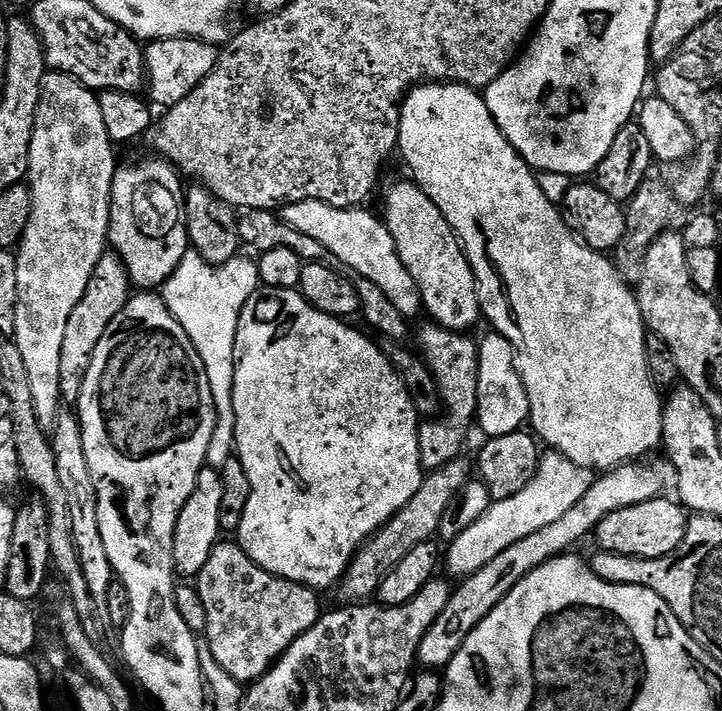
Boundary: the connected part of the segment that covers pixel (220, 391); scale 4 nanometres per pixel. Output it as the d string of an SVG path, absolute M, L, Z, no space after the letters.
M191 250L178 262L174 274L162 286L162 299L174 318L186 330L210 382L210 394L214 397L216 422L210 440L205 463L207 467L219 469L226 464L235 449L234 430L234 366L236 365L236 335L242 306L261 287L260 266L255 259L247 260L238 254L224 264L206 262Z

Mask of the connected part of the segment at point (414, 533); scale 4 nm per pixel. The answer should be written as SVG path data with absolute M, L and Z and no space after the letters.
M464 458L451 460L442 470L432 470L425 475L424 481L418 486L414 498L402 510L398 510L385 524L372 533L359 548L356 549L352 561L348 563L342 577L345 601L364 602L375 593L377 585L393 562L409 552L416 544L433 539L439 531L440 518L450 498L469 479L468 464Z

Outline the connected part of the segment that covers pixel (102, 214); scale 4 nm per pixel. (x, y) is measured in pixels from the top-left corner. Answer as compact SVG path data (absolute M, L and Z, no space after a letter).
M49 71L45 75L43 86L40 87L34 134L30 138L30 162L26 183L32 193L32 208L20 243L14 252L18 266L18 314L14 318L14 339L18 351L22 354L22 362L26 362L30 394L34 397L34 414L38 414L38 422L45 430L54 428L62 410L58 377L66 322L70 322L74 306L82 302L82 294L86 294L86 286L90 286L94 266L98 266L109 247L110 194L118 167L115 151L117 152L117 149L106 134L106 122L102 119L99 95L65 72Z

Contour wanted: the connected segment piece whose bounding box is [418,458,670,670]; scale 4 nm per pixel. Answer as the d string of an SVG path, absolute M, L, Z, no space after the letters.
M641 458L631 461L627 464L620 464L617 468L609 468L603 473L601 480L593 479L588 485L586 494L582 494L582 498L570 510L566 510L566 514L562 514L556 522L550 522L548 526L542 526L541 529L534 530L532 534L526 534L524 538L506 546L504 550L496 558L490 558L490 562L486 562L486 566L482 566L477 572L471 573L463 581L465 582L461 588L457 587L453 591L451 598L446 602L446 606L437 614L436 619L428 629L424 631L424 636L420 640L418 649L419 663L424 663L423 667L428 670L440 670L447 665L452 659L454 653L460 648L460 641L467 636L473 628L476 627L483 616L492 609L495 604L510 591L516 584L517 580L522 579L527 572L533 572L539 564L544 564L545 561L553 556L559 556L565 553L575 540L580 540L583 536L591 537L600 519L606 514L614 510L620 510L626 506L632 506L638 502L646 502L647 500L657 499L661 495L660 492L664 487L669 487L670 480L664 477L664 468L666 472L666 464L663 459L656 460L651 464L651 459Z

